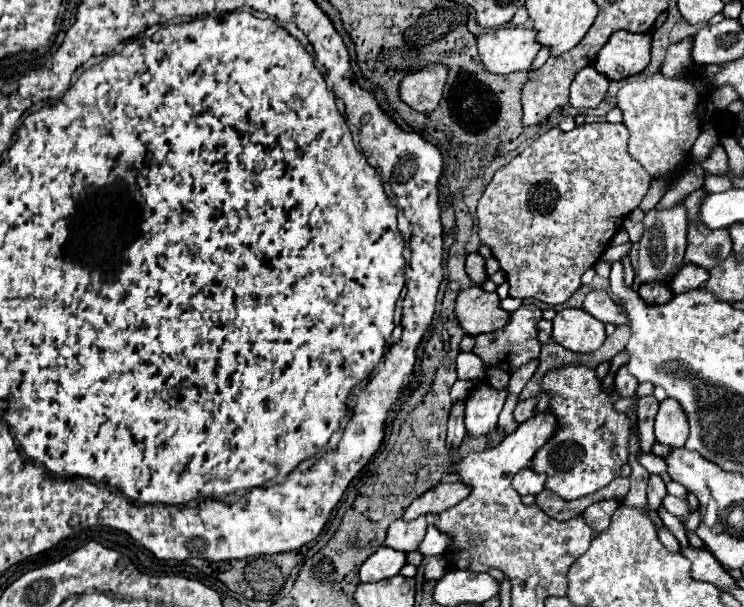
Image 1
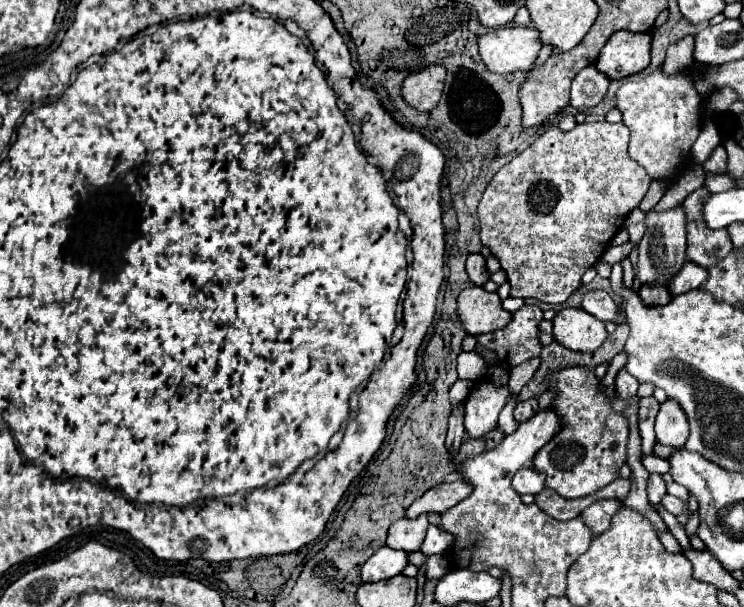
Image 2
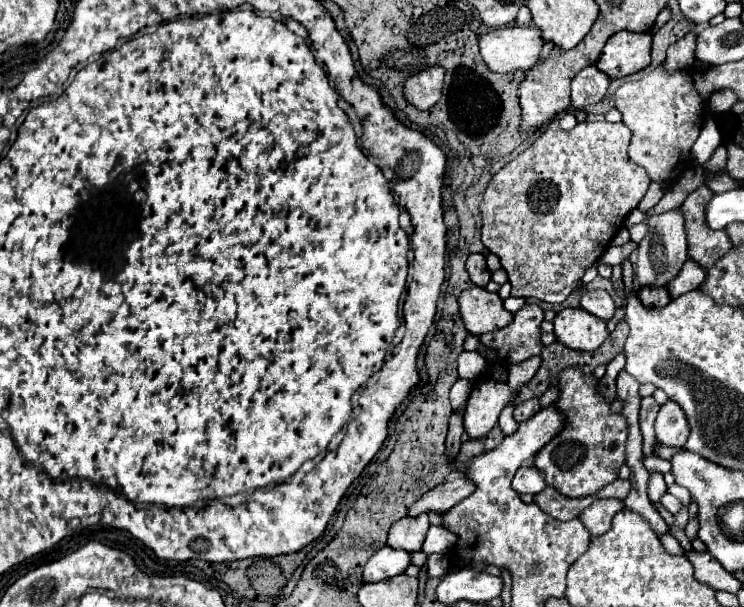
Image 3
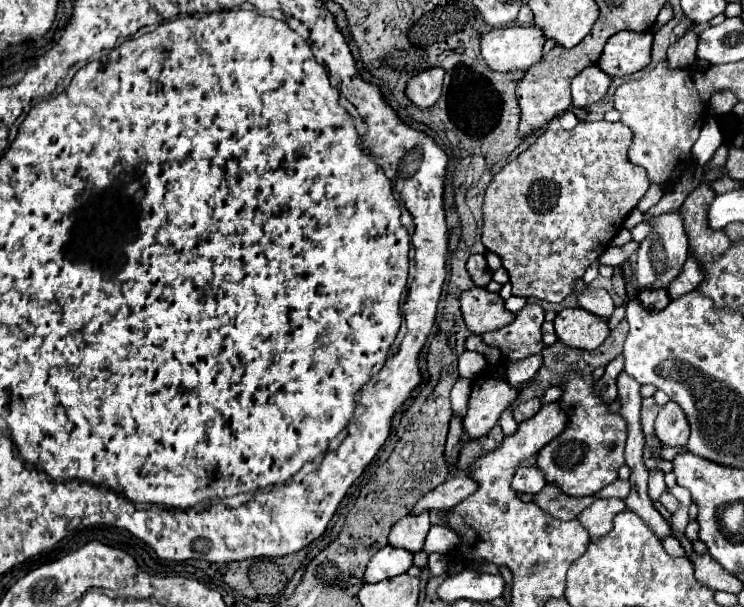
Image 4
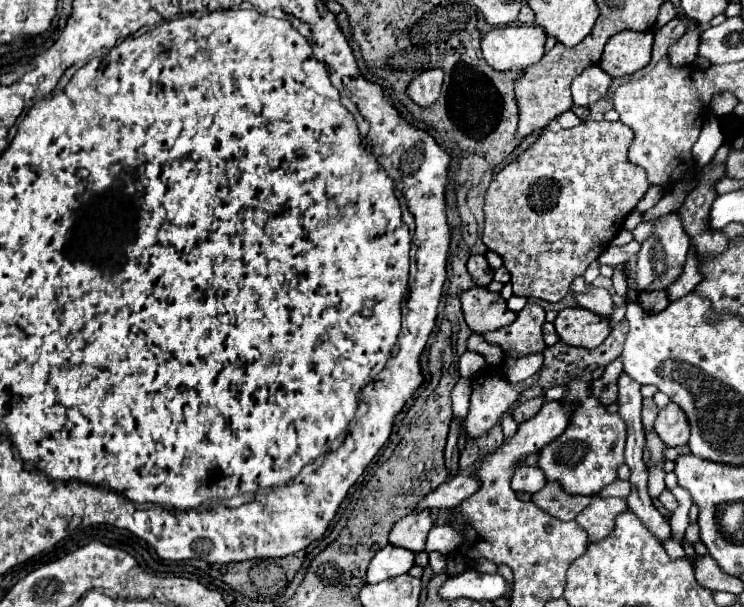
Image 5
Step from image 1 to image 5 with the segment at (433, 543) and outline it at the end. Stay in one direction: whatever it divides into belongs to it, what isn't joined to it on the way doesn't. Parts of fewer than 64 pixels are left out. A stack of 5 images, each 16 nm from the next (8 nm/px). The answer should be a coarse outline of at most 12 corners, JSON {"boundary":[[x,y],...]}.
{"boundary":[[434,526],[426,552],[450,554],[462,544],[452,526]]}

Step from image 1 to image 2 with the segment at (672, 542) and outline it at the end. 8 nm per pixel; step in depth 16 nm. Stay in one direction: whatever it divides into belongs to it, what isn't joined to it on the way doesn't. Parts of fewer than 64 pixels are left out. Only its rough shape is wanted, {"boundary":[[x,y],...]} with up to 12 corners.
{"boundary":[[670,532],[660,534],[666,550],[682,554],[682,546]]}

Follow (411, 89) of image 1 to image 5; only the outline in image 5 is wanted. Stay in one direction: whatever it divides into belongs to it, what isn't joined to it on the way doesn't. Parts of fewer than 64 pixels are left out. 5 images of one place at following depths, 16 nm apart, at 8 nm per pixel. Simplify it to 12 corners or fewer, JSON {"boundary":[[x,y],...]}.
{"boundary":[[422,72],[408,86],[416,104],[430,106],[440,96],[444,72]]}

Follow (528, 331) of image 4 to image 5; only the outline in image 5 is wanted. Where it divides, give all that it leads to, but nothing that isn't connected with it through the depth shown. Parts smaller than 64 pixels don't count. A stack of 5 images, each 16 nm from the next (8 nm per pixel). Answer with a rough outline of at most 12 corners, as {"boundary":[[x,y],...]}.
{"boundary":[[526,304],[514,324],[488,332],[506,356],[538,354],[546,310]]}

